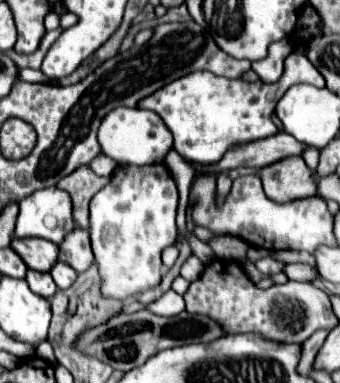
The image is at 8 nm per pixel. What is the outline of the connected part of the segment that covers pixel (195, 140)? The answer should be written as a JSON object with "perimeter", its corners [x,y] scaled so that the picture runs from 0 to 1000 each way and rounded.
{"perimeter":[[[859,136],[841,151],[841,183],[829,204],[806,219],[782,214],[718,214],[718,209],[671,209],[647,204],[624,188],[565,188],[541,204],[488,219],[447,251],[412,266],[412,282],[459,292],[488,334],[512,355],[512,392],[559,428],[618,433],[659,413],[659,402],[706,376],[753,371],[818,345],[800,319],[818,261],[841,245],[841,235],[865,219],[918,219],[947,230],[953,204],[918,172],[918,162],[888,136]]]}

